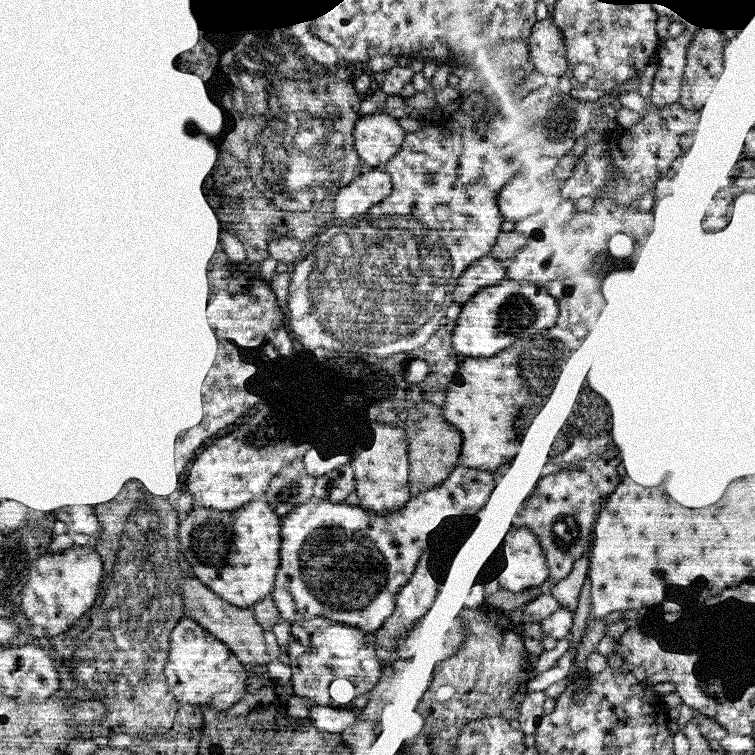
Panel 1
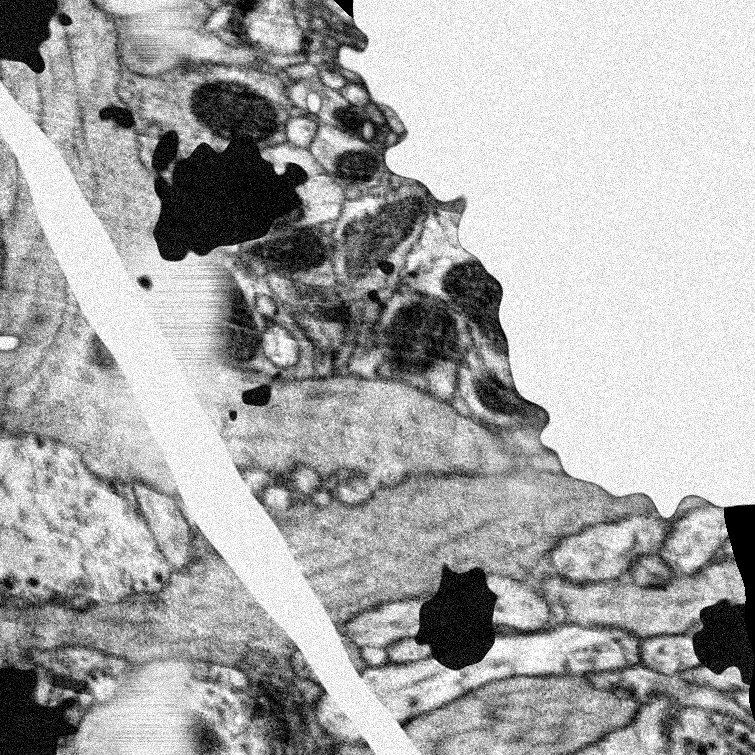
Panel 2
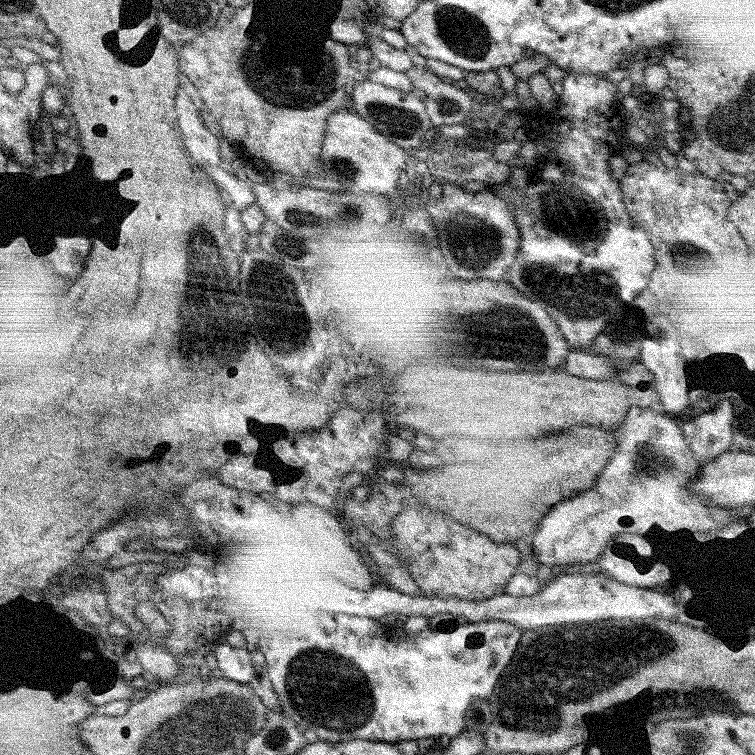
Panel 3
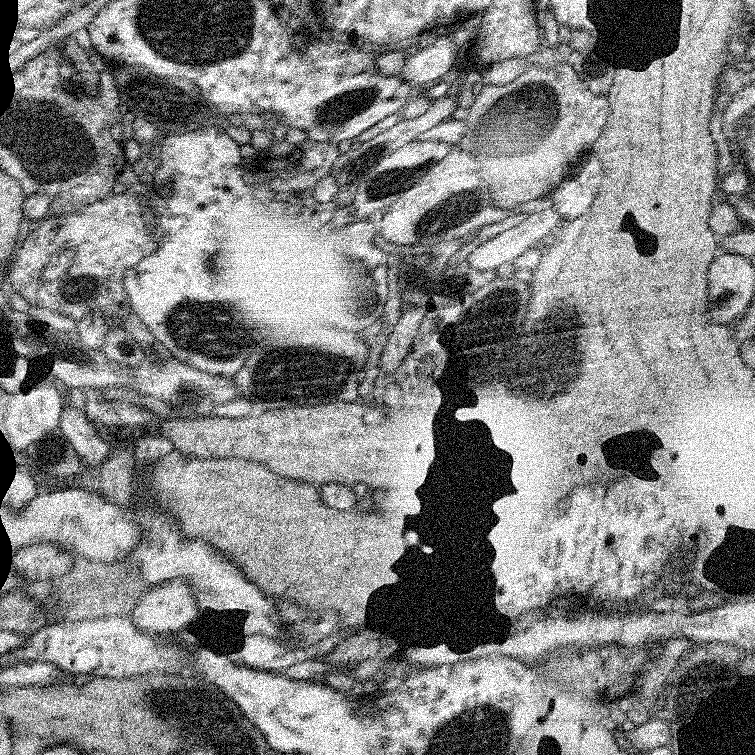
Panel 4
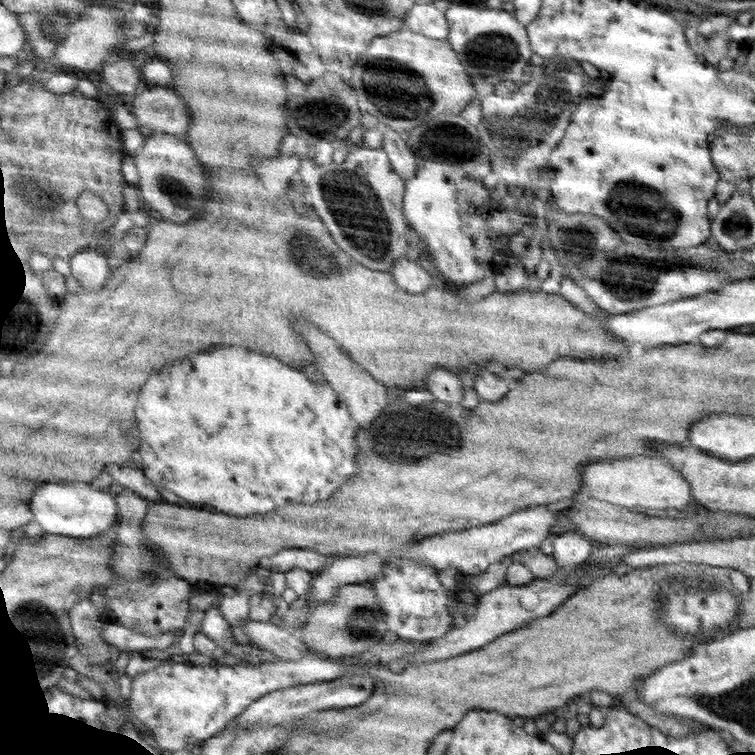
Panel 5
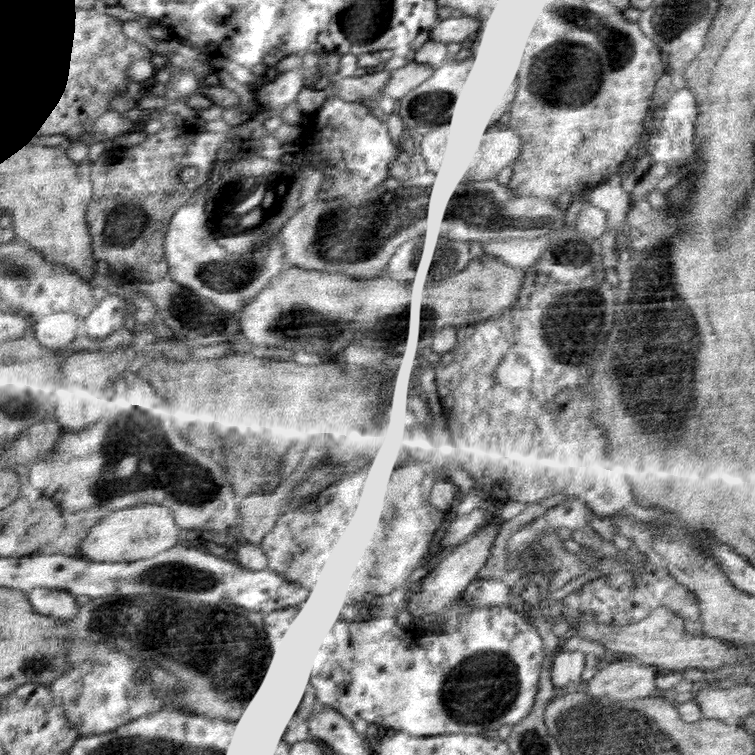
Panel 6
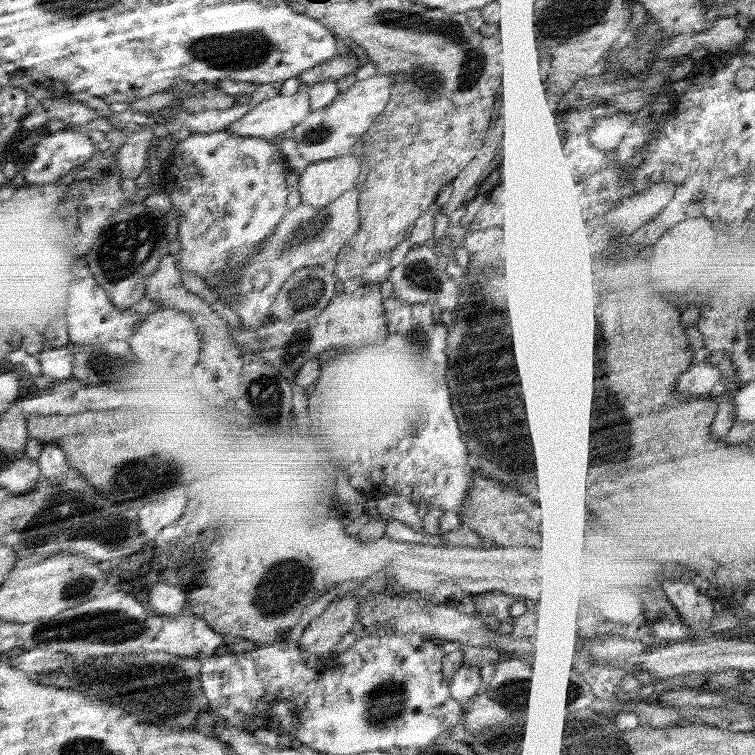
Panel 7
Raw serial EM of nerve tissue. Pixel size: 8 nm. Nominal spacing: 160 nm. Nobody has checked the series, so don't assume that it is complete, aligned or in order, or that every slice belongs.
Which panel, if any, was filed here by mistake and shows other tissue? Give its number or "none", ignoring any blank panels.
1

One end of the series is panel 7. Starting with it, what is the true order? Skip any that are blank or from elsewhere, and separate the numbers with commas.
7, 6, 3, 4, 2, 5

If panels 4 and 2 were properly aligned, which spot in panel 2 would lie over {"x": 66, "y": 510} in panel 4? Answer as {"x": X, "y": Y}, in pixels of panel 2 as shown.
{"x": 659, "y": 533}

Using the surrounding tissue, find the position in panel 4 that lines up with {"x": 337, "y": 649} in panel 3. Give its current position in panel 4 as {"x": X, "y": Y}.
{"x": 463, "y": 701}

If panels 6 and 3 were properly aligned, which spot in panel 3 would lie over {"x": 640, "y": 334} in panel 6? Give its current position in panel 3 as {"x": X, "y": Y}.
{"x": 215, "y": 323}

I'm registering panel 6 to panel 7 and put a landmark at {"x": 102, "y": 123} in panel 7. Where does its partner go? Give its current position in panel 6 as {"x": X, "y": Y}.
{"x": 241, "y": 83}

